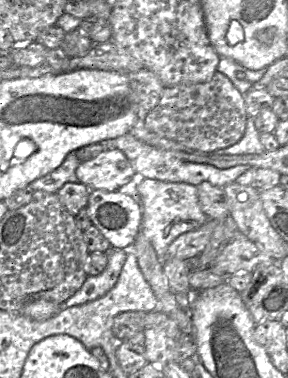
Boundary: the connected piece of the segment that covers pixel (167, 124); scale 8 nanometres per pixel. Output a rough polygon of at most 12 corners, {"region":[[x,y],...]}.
{"region":[[216,71],[165,87],[143,123],[210,153],[236,144],[244,95]]}

